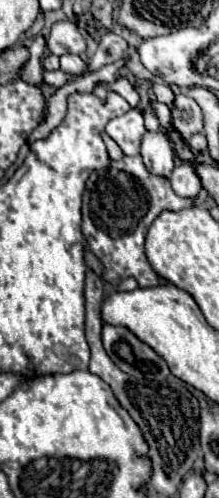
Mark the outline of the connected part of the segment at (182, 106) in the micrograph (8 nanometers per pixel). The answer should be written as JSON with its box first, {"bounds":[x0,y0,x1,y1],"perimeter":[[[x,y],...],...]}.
{"bounds":[173,95,203,139],"perimeter":[[[177,95],[173,103],[173,127],[187,139],[193,133],[203,131],[203,111],[201,107],[187,95]]]}

